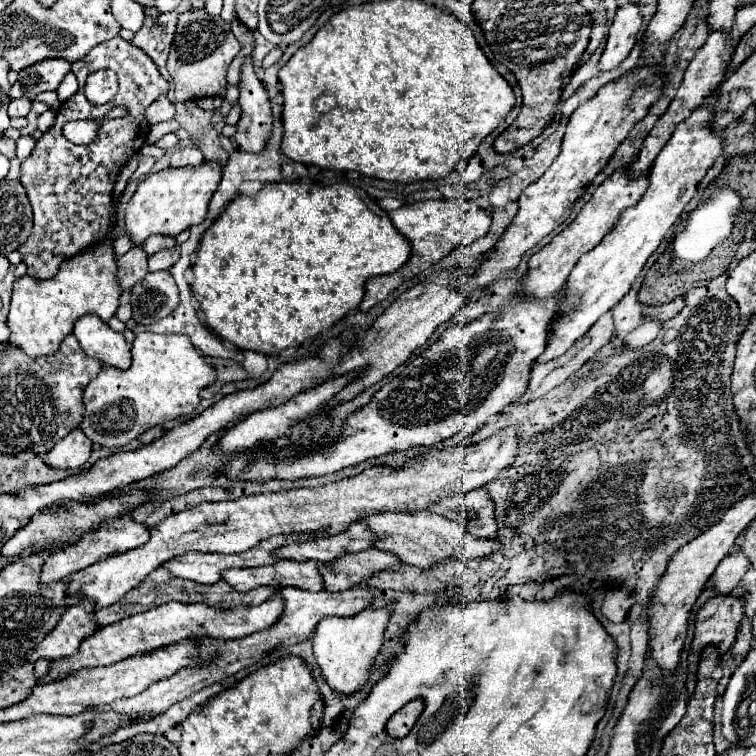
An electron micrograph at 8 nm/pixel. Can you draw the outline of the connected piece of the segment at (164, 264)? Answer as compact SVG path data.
M178 246L170 248L170 250L162 250L162 252L156 252L154 256L148 258L148 270L150 272L160 272L160 270L170 270L172 264L178 262L178 256L180 256L180 250Z

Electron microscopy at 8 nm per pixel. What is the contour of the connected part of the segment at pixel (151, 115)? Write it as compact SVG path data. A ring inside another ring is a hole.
M160 96L154 104L150 104L150 108L146 108L144 116L150 126L158 122L168 122L174 118L174 104L166 96Z

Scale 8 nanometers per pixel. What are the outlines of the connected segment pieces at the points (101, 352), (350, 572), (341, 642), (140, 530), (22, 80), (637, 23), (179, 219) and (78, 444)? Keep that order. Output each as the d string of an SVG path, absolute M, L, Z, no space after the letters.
M94 314L82 316L76 322L72 334L76 336L82 350L90 358L98 358L102 364L114 366L120 370L130 368L130 364L132 364L130 346L126 344L124 336L120 332L114 332L98 316L94 316Z
M368 548L366 552L356 552L354 556L340 556L334 564L320 564L320 574L324 578L326 590L340 592L354 588L366 576L382 572L392 564L398 564L398 556L378 548Z
M370 606L348 618L326 616L318 622L318 628L314 630L314 636L312 636L314 656L322 670L322 676L334 690L342 694L350 694L368 680L370 666L378 654L378 648L382 646L388 618L390 618L390 610L386 606L384 608Z
M126 514L124 518L118 518L114 522L108 522L104 526L100 526L98 530L94 532L88 532L86 536L82 536L82 540L74 546L66 546L66 548L60 548L58 552L52 552L42 570L40 570L40 584L50 584L54 580L64 580L68 576L72 576L74 572L78 570L84 570L92 564L96 564L98 560L102 558L108 558L108 556L114 556L114 554L122 554L122 552L128 552L132 548L138 548L142 544L146 544L150 538L150 530L142 524L136 524L130 520L130 516Z
M40 60L38 64L32 64L30 68L24 68L18 72L18 80L10 90L12 98L30 98L34 100L36 94L44 90L58 90L62 78L70 72L72 62L68 60Z
M628 2L616 10L616 16L606 40L606 48L600 58L602 70L616 68L630 54L638 34L642 32L642 26L644 26L644 16L640 14L636 4Z
M204 162L198 168L166 168L162 172L150 174L144 182L138 184L132 200L128 202L124 224L132 246L142 246L148 236L176 236L182 230L198 224L206 218L208 202L220 184L222 172L218 162Z
M76 428L46 454L46 464L54 468L80 468L90 458L90 454L90 438L80 428Z

